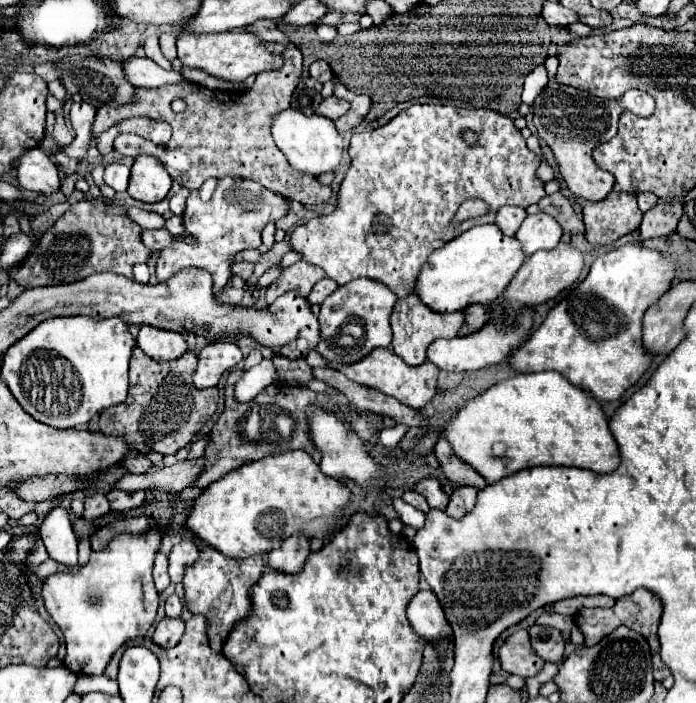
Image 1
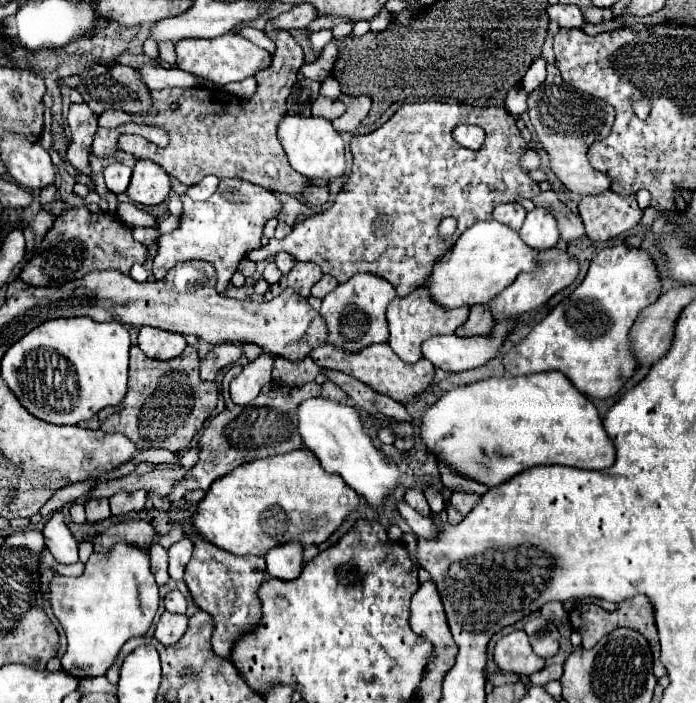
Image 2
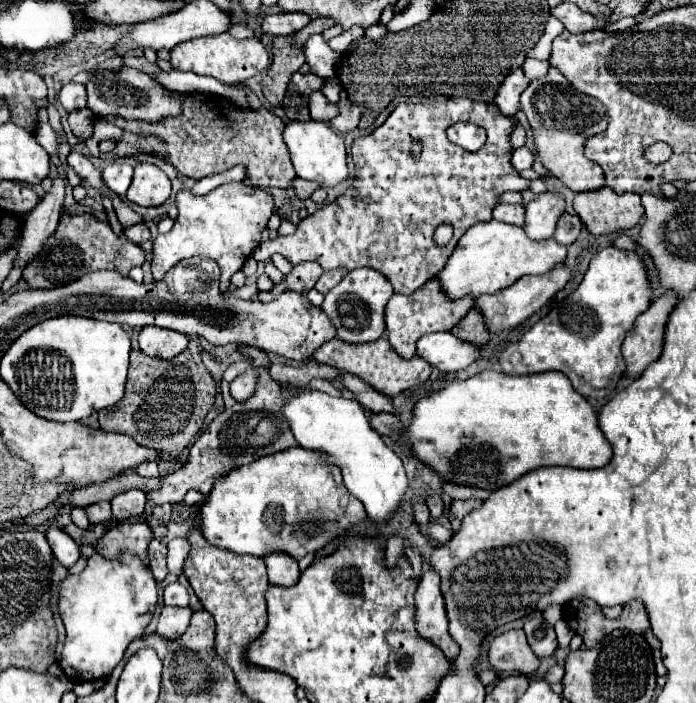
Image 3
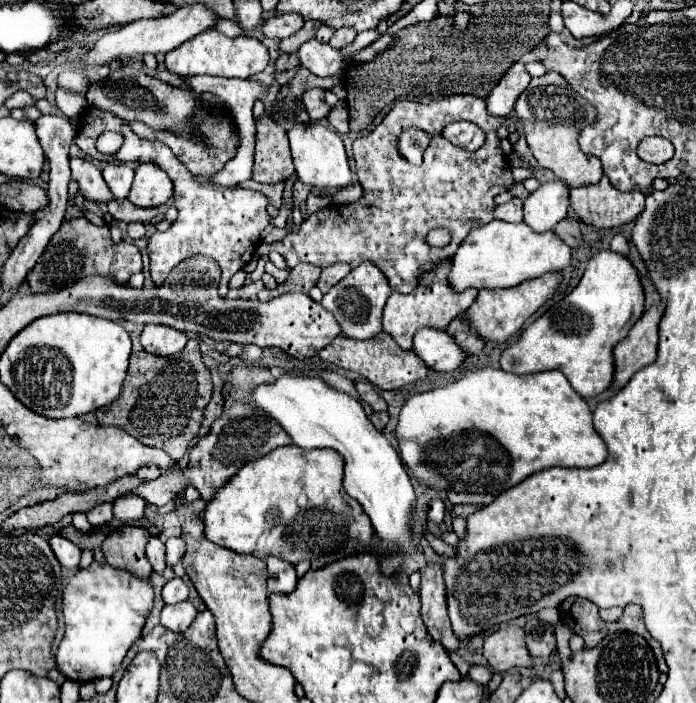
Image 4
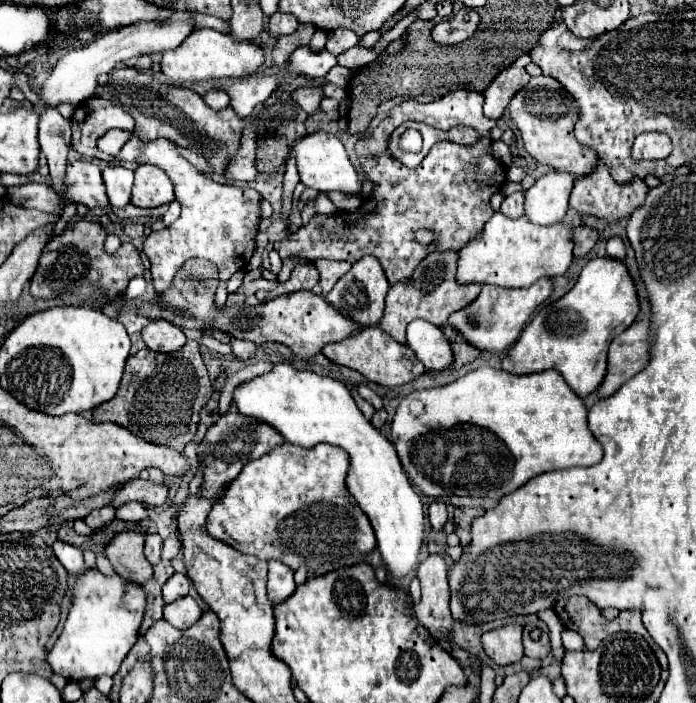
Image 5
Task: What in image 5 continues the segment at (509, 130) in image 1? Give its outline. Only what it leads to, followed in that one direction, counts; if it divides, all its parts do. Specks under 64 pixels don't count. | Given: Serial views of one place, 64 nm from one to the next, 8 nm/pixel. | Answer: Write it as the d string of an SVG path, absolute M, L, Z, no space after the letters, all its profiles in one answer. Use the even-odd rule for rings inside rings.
M468 90L450 92L450 94L442 96L440 100L434 100L432 104L418 104L416 100L406 100L402 104L394 106L392 112L388 114L388 118L384 118L374 128L370 138L362 138L356 144L356 154L358 154L360 164L362 164L364 180L374 184L372 194L368 196L368 200L374 202L376 206L358 208L354 212L338 210L336 216L314 216L296 234L292 232L284 240L276 242L274 250L280 254L282 260L286 260L286 258L302 258L302 260L308 260L308 262L316 262L320 258L326 258L326 260L346 260L346 262L354 264L364 256L374 256L382 264L382 270L384 270L390 284L398 284L398 282L406 284L410 280L414 268L420 264L420 260L424 260L424 256L428 256L432 252L460 250L470 238L474 238L478 232L482 232L484 224L492 218L492 206L488 206L490 196L500 192L502 184L506 182L506 168L500 164L500 160L496 160L492 156L492 152L488 152L488 148L492 146L492 138L488 136L488 132L496 126L496 120L486 118L484 112L482 112L482 106L484 106L484 96L478 94L478 92L468 92ZM408 120L422 122L422 124L428 124L428 126L438 128L438 130L448 130L452 126L466 124L466 126L476 128L482 138L474 146L460 146L460 144L454 144L454 142L434 144L432 150L424 156L420 166L406 168L396 158L388 156L388 140L390 140L392 132L400 124L404 124ZM420 228L432 230L436 234L438 242L432 244L432 246L420 246L416 242L416 238L414 238L414 232L420 230Z

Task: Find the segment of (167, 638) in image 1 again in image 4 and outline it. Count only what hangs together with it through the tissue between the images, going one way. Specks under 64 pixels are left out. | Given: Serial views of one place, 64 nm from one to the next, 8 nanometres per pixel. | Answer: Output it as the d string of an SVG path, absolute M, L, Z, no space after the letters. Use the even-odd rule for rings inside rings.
M190 600L180 602L180 604L172 604L172 606L164 606L162 614L160 614L160 626L168 628L172 632L184 632L192 624L196 614L198 612Z

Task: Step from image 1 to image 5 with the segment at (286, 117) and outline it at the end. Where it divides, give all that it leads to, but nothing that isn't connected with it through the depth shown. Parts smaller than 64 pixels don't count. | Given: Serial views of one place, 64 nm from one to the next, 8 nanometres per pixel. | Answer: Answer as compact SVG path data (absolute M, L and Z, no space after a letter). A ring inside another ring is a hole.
M316 130L312 134L296 138L292 148L294 148L294 154L296 154L296 168L298 168L300 180L308 188L314 188L318 192L330 192L330 190L350 192L350 194L360 192L360 188L362 188L360 174L350 164L346 150L344 150L344 144L340 142L340 138L336 134L326 132L326 130Z

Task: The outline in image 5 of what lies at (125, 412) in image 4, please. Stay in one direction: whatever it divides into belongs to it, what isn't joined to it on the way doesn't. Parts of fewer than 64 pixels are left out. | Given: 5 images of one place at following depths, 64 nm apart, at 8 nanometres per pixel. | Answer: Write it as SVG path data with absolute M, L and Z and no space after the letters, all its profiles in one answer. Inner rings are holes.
M188 340L184 348L172 354L140 350L128 358L118 394L94 408L94 422L114 422L142 440L166 444L178 452L194 438L202 406L212 396L208 370L200 358L200 344Z

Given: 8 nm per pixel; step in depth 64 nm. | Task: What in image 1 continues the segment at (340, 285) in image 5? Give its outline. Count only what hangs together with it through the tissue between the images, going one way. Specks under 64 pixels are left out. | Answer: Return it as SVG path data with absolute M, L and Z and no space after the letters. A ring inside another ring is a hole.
M358 278L338 287L332 296L332 304L336 308L320 308L320 344L316 346L316 352L320 352L324 360L328 360L330 368L338 364L354 364L368 356L368 352L372 352L374 348L390 346L390 314L396 304L396 294L390 288L376 280Z

